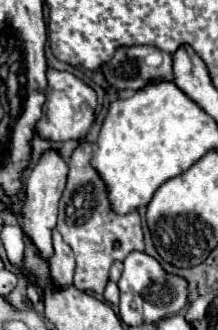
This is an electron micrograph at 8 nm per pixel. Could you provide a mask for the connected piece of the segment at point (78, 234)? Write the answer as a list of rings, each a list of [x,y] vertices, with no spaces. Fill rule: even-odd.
[[[83,142],[79,148],[75,148],[75,152],[69,158],[69,176],[59,202],[57,230],[61,232],[63,240],[71,246],[77,258],[73,286],[83,292],[93,292],[101,296],[109,282],[111,264],[115,260],[123,260],[133,250],[143,250],[145,242],[143,242],[139,212],[133,210],[129,214],[117,214],[111,208],[107,184],[103,182],[99,172],[91,166],[91,154],[93,154],[93,144]],[[115,240],[121,242],[117,250],[113,248]]]

